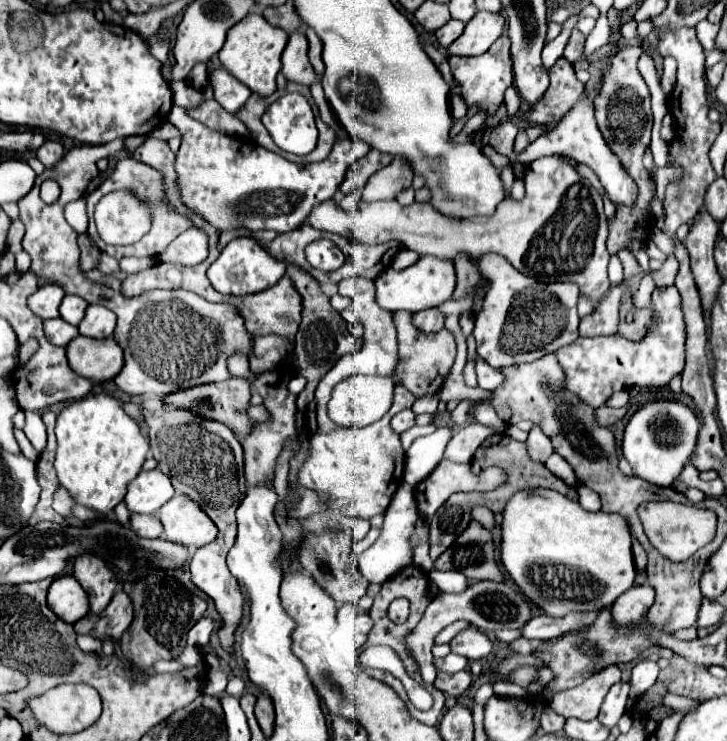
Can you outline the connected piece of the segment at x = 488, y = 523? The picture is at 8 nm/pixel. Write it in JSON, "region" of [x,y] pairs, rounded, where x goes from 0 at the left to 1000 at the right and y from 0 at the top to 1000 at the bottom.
{"region":[[[655,684],[649,687],[649,698],[663,706],[669,714],[680,714],[682,711],[682,703],[680,703],[680,692],[674,687],[666,687],[666,684]]]}

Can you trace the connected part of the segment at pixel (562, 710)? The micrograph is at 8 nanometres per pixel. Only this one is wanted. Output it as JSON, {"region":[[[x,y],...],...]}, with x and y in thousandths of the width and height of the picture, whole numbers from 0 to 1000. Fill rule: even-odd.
{"region":[[[836,897],[825,908],[806,916],[801,924],[762,935],[762,941],[754,943],[754,951],[759,960],[765,960],[768,965],[773,965],[779,970],[791,968],[803,973],[813,973],[823,968],[828,941],[853,916],[856,916],[853,900]]]}

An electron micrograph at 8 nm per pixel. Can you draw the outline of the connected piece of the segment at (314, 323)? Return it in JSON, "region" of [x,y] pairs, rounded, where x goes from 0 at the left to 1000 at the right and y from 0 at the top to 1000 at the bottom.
{"region":[[[396,360],[393,363],[396,374],[404,379],[410,395],[418,404],[418,420],[415,420],[415,436],[413,436],[413,447],[407,452],[407,468],[404,468],[404,479],[407,479],[407,493],[410,493],[410,503],[415,509],[421,509],[421,522],[418,528],[410,533],[410,555],[418,555],[421,547],[432,538],[432,525],[437,520],[437,514],[446,509],[448,501],[454,501],[454,495],[459,495],[459,490],[473,482],[476,476],[490,474],[490,457],[479,449],[476,444],[476,433],[468,428],[465,420],[457,417],[451,398],[443,395],[440,382],[424,371],[421,366],[415,366],[413,360]]]}

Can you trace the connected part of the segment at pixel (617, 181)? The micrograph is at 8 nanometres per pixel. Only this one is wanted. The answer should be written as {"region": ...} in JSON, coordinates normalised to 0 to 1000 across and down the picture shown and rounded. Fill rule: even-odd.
{"region":[[[814,112],[806,117],[803,123],[803,131],[792,139],[792,147],[787,147],[765,171],[754,174],[751,179],[746,179],[726,201],[721,201],[715,209],[710,209],[710,215],[718,220],[718,223],[726,223],[732,220],[735,215],[743,215],[743,212],[754,212],[754,209],[781,209],[787,215],[792,215],[795,220],[803,220],[809,223],[825,242],[828,252],[834,255],[839,271],[845,277],[869,277],[878,266],[878,252],[872,247],[872,242],[858,231],[853,215],[845,209],[845,204],[836,198],[836,193],[831,190],[823,169],[820,169],[820,161],[817,161],[817,147],[814,147],[814,131],[820,128],[820,120],[825,120],[825,112]]]}

